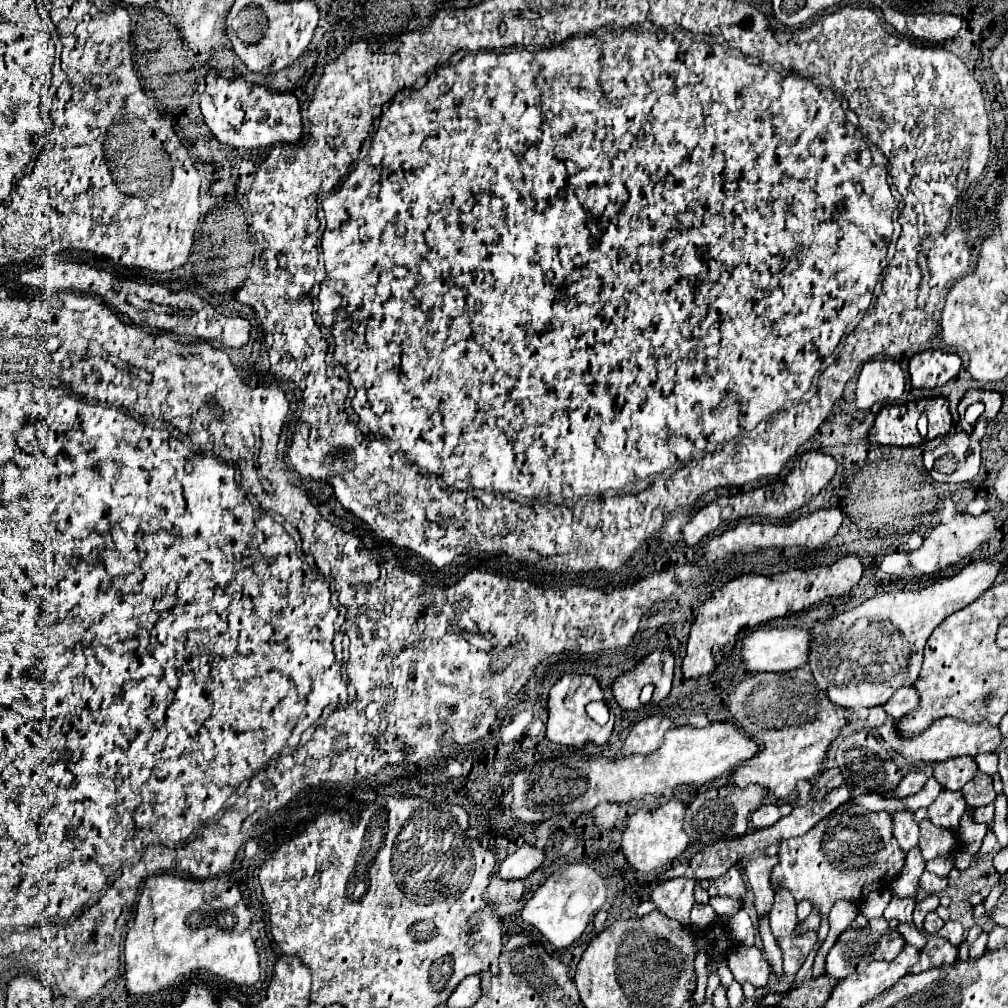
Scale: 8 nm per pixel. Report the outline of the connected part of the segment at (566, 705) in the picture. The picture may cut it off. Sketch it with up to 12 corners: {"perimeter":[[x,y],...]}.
{"perimeter":[[564,675],[548,699],[546,737],[604,745],[614,729],[586,705],[604,699],[592,675]]}

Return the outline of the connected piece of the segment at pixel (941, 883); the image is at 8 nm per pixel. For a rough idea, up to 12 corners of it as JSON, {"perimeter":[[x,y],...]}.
{"perimeter":[[924,871],[920,887],[926,893],[940,893],[948,881]]}

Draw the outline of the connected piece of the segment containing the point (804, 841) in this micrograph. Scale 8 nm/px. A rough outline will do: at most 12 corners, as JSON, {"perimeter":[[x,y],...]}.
{"perimeter":[[846,803],[780,845],[772,887],[830,913],[888,885],[892,817]]}

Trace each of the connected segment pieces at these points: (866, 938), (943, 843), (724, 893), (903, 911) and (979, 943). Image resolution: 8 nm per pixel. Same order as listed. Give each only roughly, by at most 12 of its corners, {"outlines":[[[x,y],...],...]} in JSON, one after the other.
{"outlines":[[[846,929],[826,957],[844,979],[860,963],[892,961],[906,941],[896,929]],[[920,821],[920,849],[926,861],[954,851],[956,835]],[[740,867],[714,881],[720,897],[744,905],[746,883]],[[892,897],[884,911],[888,921],[912,921],[916,897]],[[982,932],[969,948],[969,958],[987,951],[988,934]]]}

